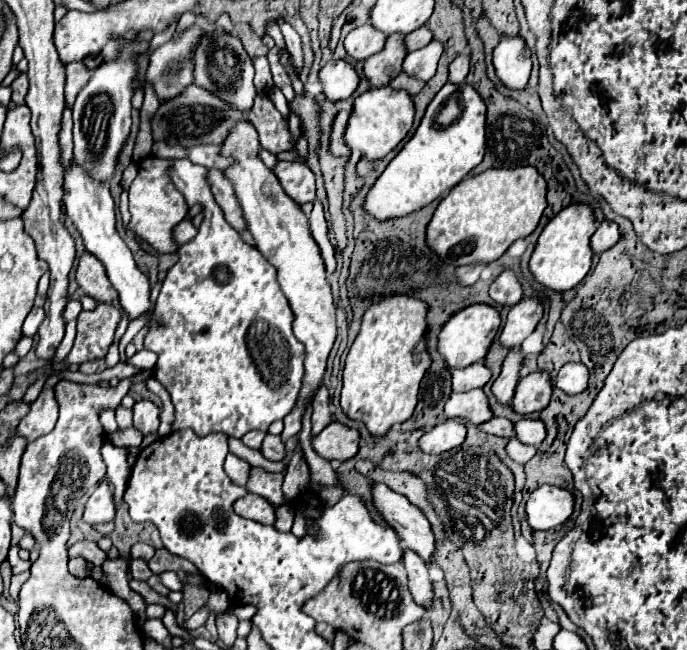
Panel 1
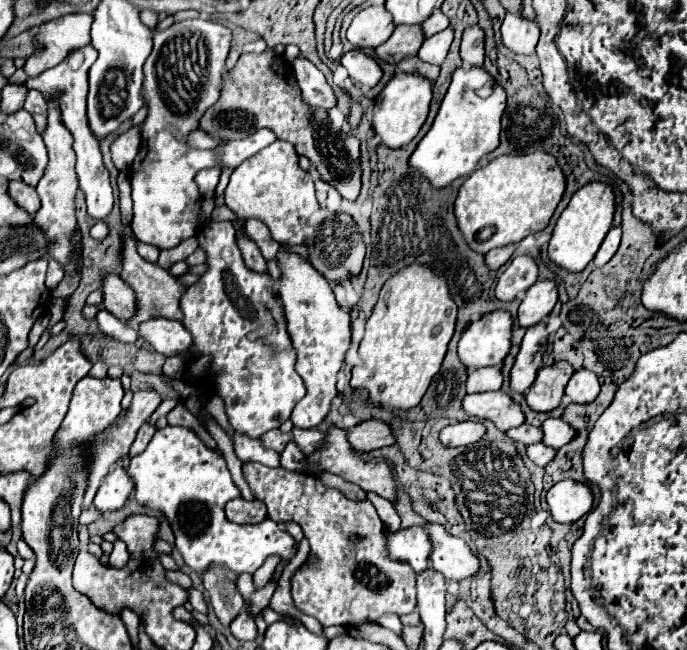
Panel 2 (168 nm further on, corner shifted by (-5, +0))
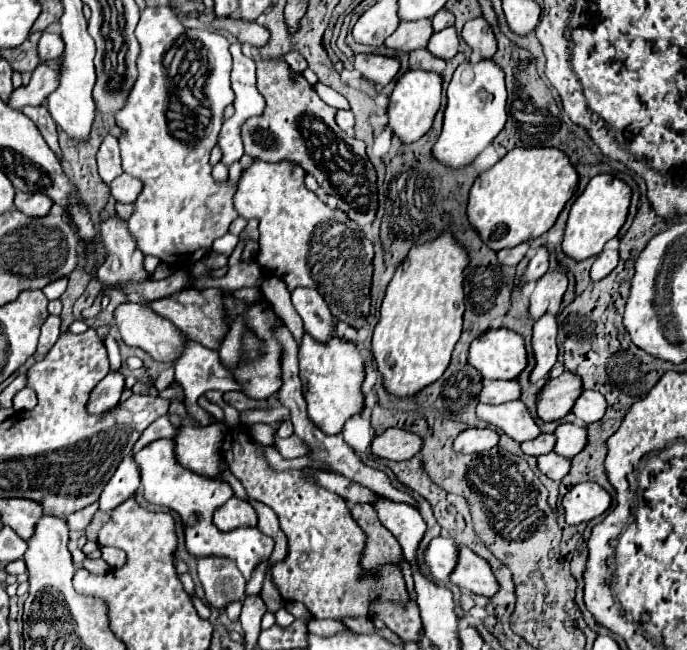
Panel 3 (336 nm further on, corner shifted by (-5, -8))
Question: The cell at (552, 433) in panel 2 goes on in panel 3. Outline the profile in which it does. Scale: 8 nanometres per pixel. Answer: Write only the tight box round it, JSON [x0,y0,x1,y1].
[555,424,587,458]

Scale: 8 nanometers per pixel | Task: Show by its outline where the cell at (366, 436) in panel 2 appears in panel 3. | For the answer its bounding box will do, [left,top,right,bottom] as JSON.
[371,428,423,462]

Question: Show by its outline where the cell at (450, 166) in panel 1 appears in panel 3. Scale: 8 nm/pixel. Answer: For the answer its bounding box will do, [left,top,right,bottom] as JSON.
[433,58,507,168]

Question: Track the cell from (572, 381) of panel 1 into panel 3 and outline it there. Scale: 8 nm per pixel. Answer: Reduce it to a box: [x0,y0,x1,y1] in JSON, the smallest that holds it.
[573,390,607,424]

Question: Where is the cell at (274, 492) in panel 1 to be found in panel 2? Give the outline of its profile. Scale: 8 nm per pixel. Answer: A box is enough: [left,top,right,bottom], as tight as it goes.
[243,462,417,626]

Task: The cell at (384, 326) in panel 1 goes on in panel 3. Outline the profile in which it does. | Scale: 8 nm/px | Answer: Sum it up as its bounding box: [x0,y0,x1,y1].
[373,230,469,396]

